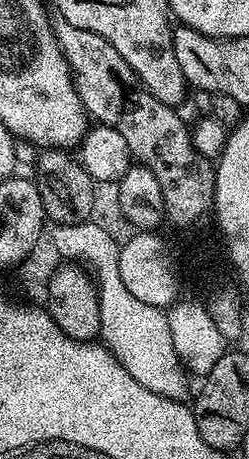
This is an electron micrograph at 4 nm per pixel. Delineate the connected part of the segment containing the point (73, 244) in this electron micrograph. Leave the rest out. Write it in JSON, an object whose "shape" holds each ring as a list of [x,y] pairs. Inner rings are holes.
{"shape":[[[89,219],[69,225],[53,224],[51,229],[52,245],[57,255],[64,257],[60,259],[83,267],[94,278],[100,320],[99,340],[111,351],[114,359],[130,371],[130,379],[146,387],[146,391],[154,391],[154,395],[162,395],[171,401],[184,401],[190,377],[174,351],[167,312],[150,303],[142,303],[142,299],[136,298],[126,288],[120,274],[121,246],[118,241],[116,245],[115,239],[94,222]]]}

